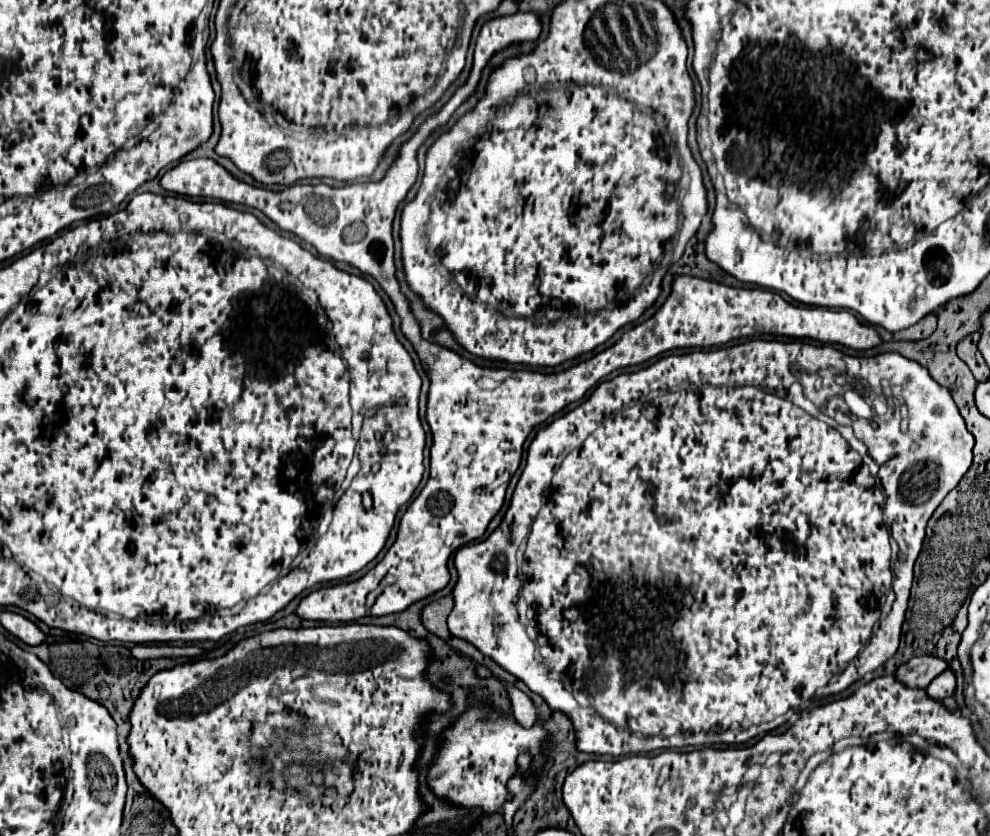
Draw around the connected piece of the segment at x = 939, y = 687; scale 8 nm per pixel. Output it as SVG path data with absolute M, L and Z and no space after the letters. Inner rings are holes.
M945 670L941 672L929 686L927 686L927 694L933 698L933 700L945 700L947 696L951 696L955 692L955 686L957 686L957 680L955 680L955 674L953 670Z

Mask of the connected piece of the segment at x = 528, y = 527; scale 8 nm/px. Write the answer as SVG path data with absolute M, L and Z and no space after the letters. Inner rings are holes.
M751 340L751 342L745 342L745 344L737 344L737 346L729 346L729 348L721 347L720 349L711 350L711 352L691 352L691 354L665 356L665 358L657 360L655 364L651 364L649 368L643 368L643 370L633 372L633 374L619 374L619 376L615 376L613 380L605 380L605 382L601 382L601 384L593 390L593 394L591 394L583 404L579 404L575 410L571 410L571 412L567 412L565 416L553 420L551 424L547 424L545 428L541 428L541 430L537 432L537 436L535 436L535 440L531 442L529 452L527 452L527 466L525 466L525 472L521 474L521 478L519 478L519 482L517 482L510 506L504 515L501 525L489 535L487 540L477 542L477 544L463 546L463 548L457 552L457 556L455 556L455 566L457 566L457 572L459 572L459 580L457 580L457 586L455 586L455 590L453 590L455 608L453 608L453 612L449 614L449 620L447 620L449 630L451 630L453 636L467 640L467 642L473 644L479 652L483 652L485 656L493 658L493 660L495 660L501 668L505 668L509 674L513 674L513 676L517 676L519 680L523 680L523 682L529 686L529 690L541 694L541 696L545 698L545 702L547 702L553 710L563 710L567 716L571 716L573 726L575 726L575 732L579 734L579 742L577 742L577 746L579 746L581 752L625 756L625 754L641 754L641 752L651 752L653 750L680 749L684 746L701 746L701 744L713 744L713 742L725 742L725 744L741 744L741 742L747 742L747 740L751 740L751 738L755 738L755 736L759 736L759 734L763 736L765 732L769 732L769 730L773 730L775 726L783 724L783 722L785 722L783 716L785 716L789 710L797 710L803 702L811 700L819 688L825 688L825 686L831 684L831 686L835 688L835 694L837 694L837 692L841 692L843 688L851 686L855 680L863 678L867 672L879 668L883 662L887 662L887 660L897 652L897 648L899 648L899 638L901 638L901 626L903 626L905 610L907 610L907 602L909 602L909 590L911 590L911 582L913 582L913 564L915 564L915 560L917 560L917 556L919 556L919 552L921 552L921 546L923 546L927 520L929 520L931 514L935 512L935 506L939 506L939 502L941 502L941 500L943 500L943 498L945 498L945 496L959 484L959 480L963 478L963 474L969 470L969 466L971 466L971 458L973 458L971 450L973 450L973 436L971 436L971 432L967 430L965 420L963 420L963 416L959 414L959 408L957 408L957 404L953 402L953 398L951 398L951 392L949 392L945 386L939 386L939 384L931 378L931 374L927 372L927 368L919 366L919 364L913 362L913 360L907 360L907 358L899 356L897 352L887 352L887 354L879 354L879 356L873 356L873 358L855 358L855 356L847 356L847 354L843 354L843 352L837 352L837 350L831 348L831 346L823 346L823 348L821 348L821 346L809 346L809 344L802 344L798 341L784 343L773 340ZM829 366L833 366L833 370L835 370L837 374L851 374L851 376L857 374L857 378L859 378L865 386L871 386L871 388L875 388L875 386L883 388L885 384L889 384L889 386L893 386L893 388L895 388L895 386L901 386L901 398L897 400L897 398L891 396L891 400L893 400L891 412L887 412L885 416L875 416L875 418L863 422L863 418L855 418L855 416L851 414L849 406L847 406L843 400L839 400L841 396L833 396L833 394L843 394L843 388L835 382L835 378L825 376ZM793 382L803 384L803 394L805 394L805 396L807 396L807 398L809 398L809 400L811 400L823 414L835 418L839 424L847 424L847 426L853 428L855 438L861 440L861 442L867 446L867 454L873 458L873 462L879 464L879 480L881 480L885 498L883 498L881 490L877 488L873 476L869 474L869 468L861 462L861 456L859 456L859 454L857 454L857 452L843 440L843 436L841 436L837 430L829 428L825 422L815 420L813 416L809 416L807 412L803 412L801 408L797 408L797 406L791 404L789 400L783 400L783 398L779 398L779 396L767 392L767 390L779 391L781 388L785 388L785 386L791 386ZM901 404L905 404L905 410L907 410L905 414L901 412ZM885 524L889 526L891 536L893 536L895 542L899 544L899 556L897 556L897 561L895 562L893 569L893 582L891 582L891 570L889 570L889 566L891 566L891 546L889 546L889 532L887 532L887 526L885 526ZM521 542L527 542L527 550L525 550L525 570L527 570L527 578L529 578L527 594L531 594L531 596L537 594L537 602L539 602L537 606L535 606L535 602L531 604L531 618L529 618L531 634L527 632L527 626L523 626L523 624L519 622L519 616L517 616L517 600L519 600L519 592L517 592L517 580L519 580L519 572L517 572L517 550L519 550ZM891 584L895 593L895 602L891 604L887 616L885 616L883 620L879 620L879 618L881 618L881 608L883 608L883 604L885 604L885 596L891 592ZM875 622L879 622L879 630L877 630L877 632L873 632ZM677 646L683 648L683 656L685 656L683 666L677 666Z

